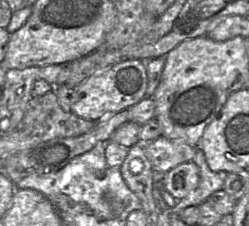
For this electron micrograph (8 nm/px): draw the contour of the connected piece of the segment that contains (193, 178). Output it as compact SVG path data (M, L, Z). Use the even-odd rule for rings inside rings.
M190 161L182 163L162 175L161 183L176 200L183 199L199 183L199 168Z

